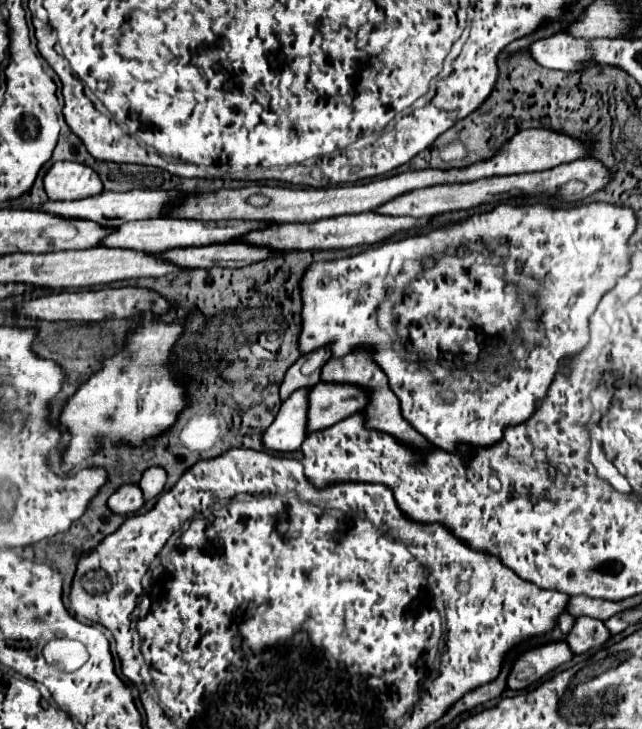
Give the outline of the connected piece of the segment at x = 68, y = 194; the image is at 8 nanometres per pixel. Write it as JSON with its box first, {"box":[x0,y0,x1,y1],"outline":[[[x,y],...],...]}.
{"box":[44,161,104,201],"outline":[[[56,161],[44,177],[44,187],[48,197],[54,201],[84,199],[98,195],[104,189],[94,169],[72,161]]]}

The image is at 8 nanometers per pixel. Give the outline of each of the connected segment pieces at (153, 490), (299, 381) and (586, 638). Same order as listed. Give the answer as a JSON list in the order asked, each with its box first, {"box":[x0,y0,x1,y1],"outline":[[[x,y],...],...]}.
[{"box":[140,467,166,501],"outline":[[[150,467],[144,471],[144,477],[140,481],[140,489],[144,493],[144,501],[150,501],[154,499],[156,495],[162,493],[164,489],[164,483],[166,483],[166,473],[164,469],[160,467]]]},{"box":[280,357,320,401],"outline":[[[302,357],[290,367],[290,371],[286,373],[286,377],[284,377],[282,385],[280,385],[280,399],[282,401],[286,401],[292,395],[292,391],[302,389],[302,387],[314,387],[320,381],[320,371],[314,371],[312,375],[304,377],[300,373],[300,367],[302,367]]]},{"box":[566,617,610,653],"outline":[[[580,617],[574,621],[574,627],[568,633],[566,643],[572,653],[586,653],[594,647],[602,647],[608,639],[610,639],[610,633],[600,619]]]}]

